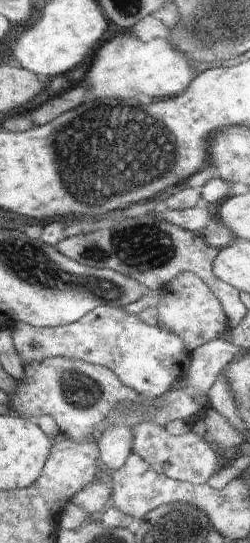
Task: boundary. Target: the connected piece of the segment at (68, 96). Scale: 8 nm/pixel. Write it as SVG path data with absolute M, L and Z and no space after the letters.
M79 85L79 87L69 87L62 93L52 94L47 103L43 103L39 109L31 111L28 116L33 117L32 121L36 126L45 125L51 119L59 117L61 113L77 107L83 101L83 95L87 93L87 87L87 85Z

